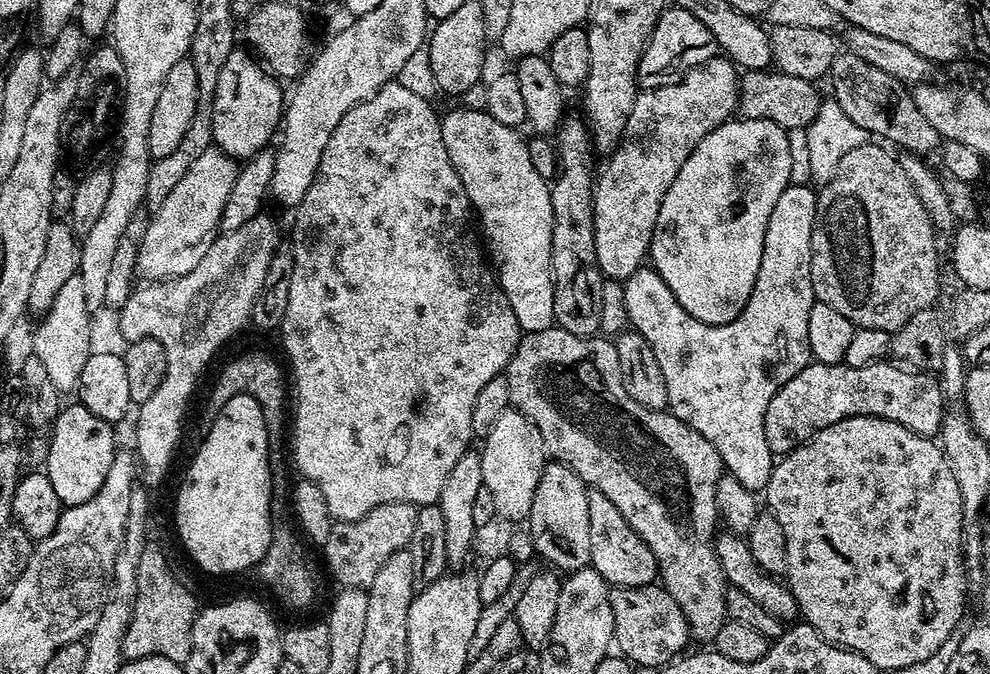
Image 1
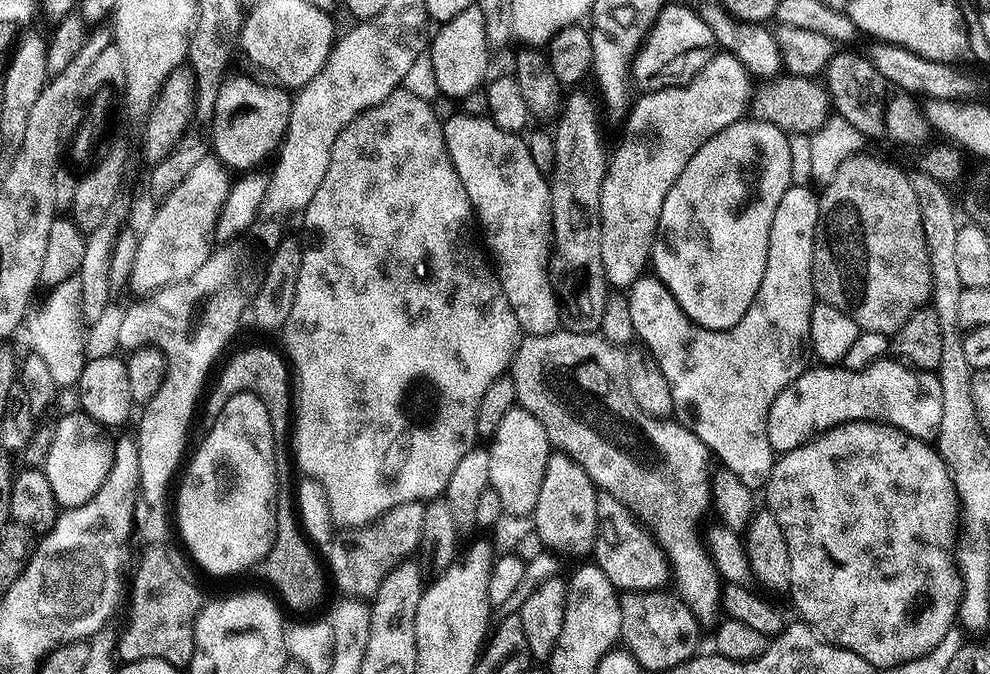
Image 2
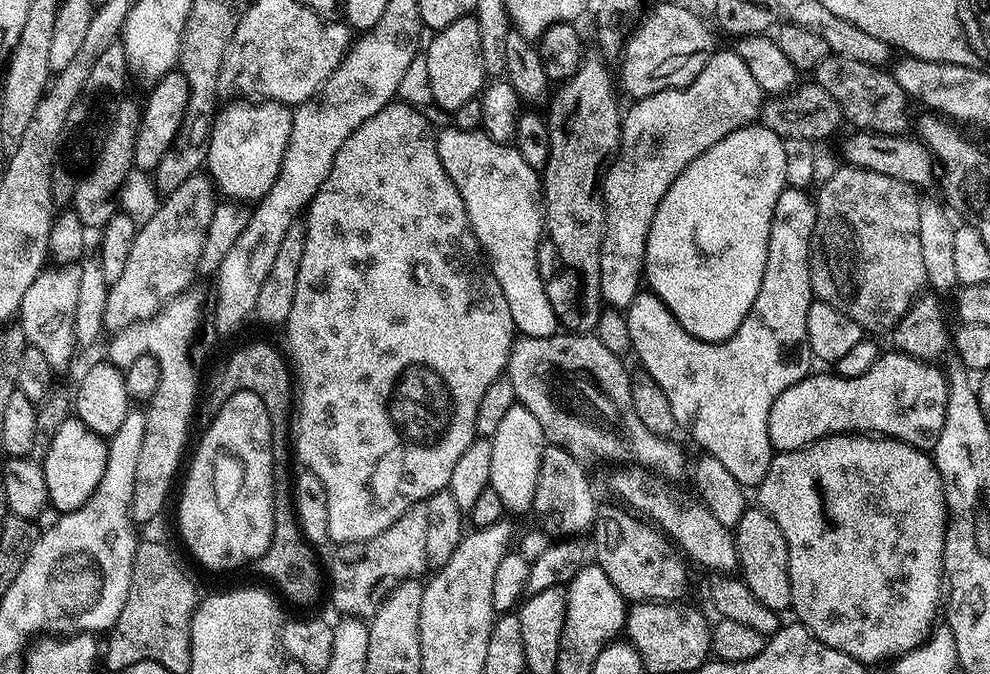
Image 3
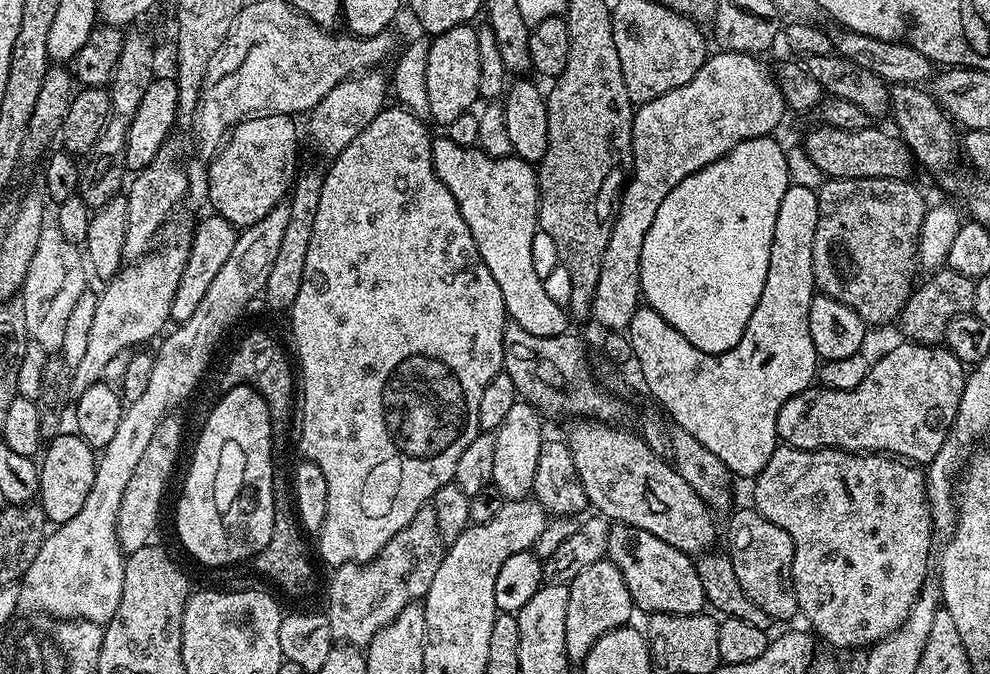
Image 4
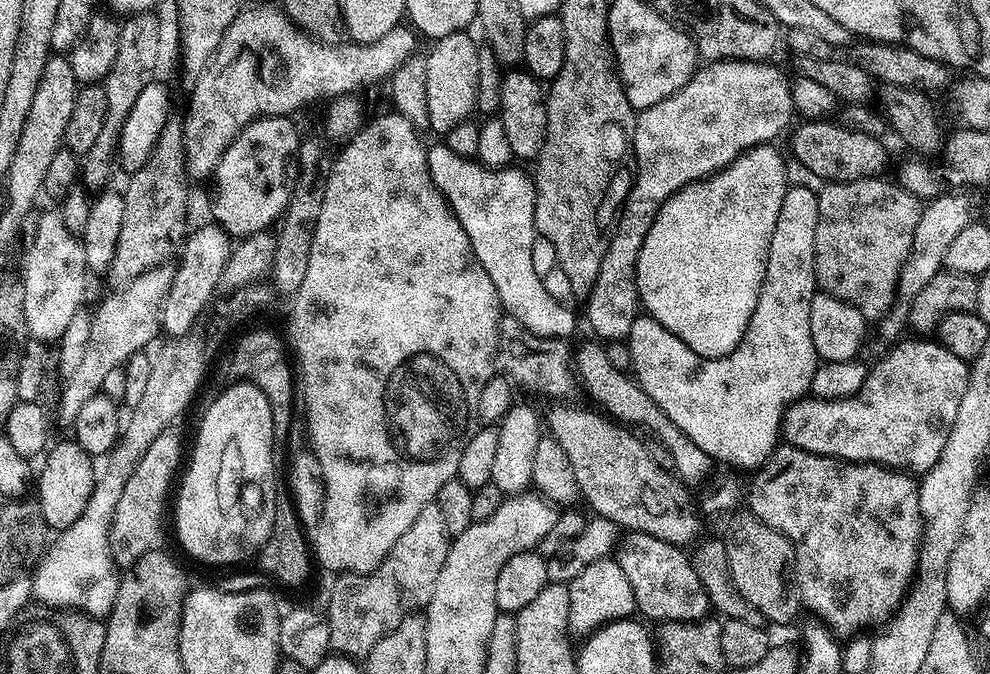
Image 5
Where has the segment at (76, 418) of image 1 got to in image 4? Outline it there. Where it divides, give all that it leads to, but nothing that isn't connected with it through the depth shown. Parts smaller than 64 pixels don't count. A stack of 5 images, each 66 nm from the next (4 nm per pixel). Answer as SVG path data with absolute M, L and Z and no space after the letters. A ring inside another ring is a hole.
M59 434L53 437L43 449L44 461L40 460L38 464L40 473L38 503L45 517L56 526L70 522L70 518L74 518L74 514L82 510L82 506L86 503L86 494L90 494L94 486L97 453L79 434L71 435Z

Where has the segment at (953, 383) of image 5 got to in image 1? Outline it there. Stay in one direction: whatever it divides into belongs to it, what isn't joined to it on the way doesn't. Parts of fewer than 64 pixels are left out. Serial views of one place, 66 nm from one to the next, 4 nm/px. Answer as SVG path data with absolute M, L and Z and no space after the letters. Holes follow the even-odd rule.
M810 362L790 382L786 382L770 398L770 406L766 406L766 442L774 454L793 452L800 444L826 426L834 426L834 422L842 422L851 416L877 416L886 418L888 422L898 422L919 436L935 437L940 431L940 423L944 420L946 401L940 381L935 375L926 372L909 370L896 362L881 362L870 366L852 368L849 364L817 364Z

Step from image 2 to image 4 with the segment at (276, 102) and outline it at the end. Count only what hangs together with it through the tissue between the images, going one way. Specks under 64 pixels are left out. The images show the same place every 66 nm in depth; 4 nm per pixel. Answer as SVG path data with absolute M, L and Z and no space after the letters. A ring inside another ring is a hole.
M288 114L248 117L232 129L224 147L207 165L211 211L226 218L237 230L262 222L289 195L297 171L296 124L292 120Z

